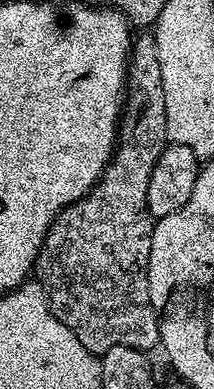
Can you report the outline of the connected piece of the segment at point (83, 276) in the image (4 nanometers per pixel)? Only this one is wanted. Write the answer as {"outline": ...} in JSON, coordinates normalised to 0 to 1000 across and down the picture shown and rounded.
{"outline":[[[701,82],[664,87],[621,100],[607,121],[607,154],[589,172],[589,239],[579,244],[579,280],[565,303],[551,308],[551,352],[533,368],[533,396],[514,416],[495,424],[495,440],[467,452],[467,463],[360,519],[332,530],[308,530],[252,558],[252,573],[224,586],[215,612],[196,622],[196,635],[178,650],[178,671],[159,679],[154,702],[173,725],[206,740],[215,771],[234,779],[234,805],[336,851],[435,910],[463,915],[495,910],[505,895],[547,889],[593,889],[636,895],[668,905],[701,905],[715,889],[743,887],[738,864],[738,812],[720,802],[720,787],[701,776],[701,743],[692,740],[692,658],[710,648],[710,596],[720,594],[724,563],[701,558],[682,517],[692,514],[692,463],[710,463],[710,432],[729,432],[729,411],[776,388],[785,357],[776,352],[776,290],[766,288],[766,226],[757,224],[757,198],[748,195],[748,144],[729,134],[720,90]]]}

